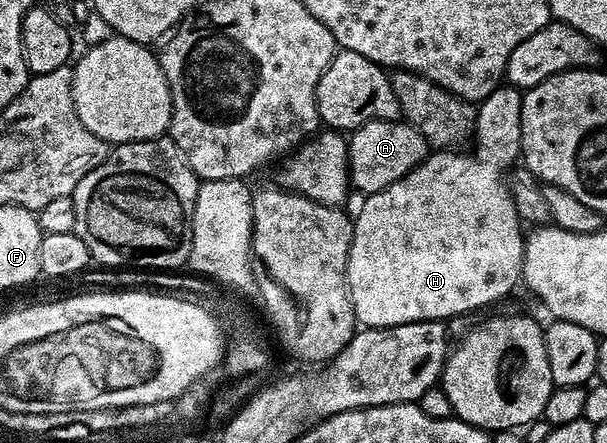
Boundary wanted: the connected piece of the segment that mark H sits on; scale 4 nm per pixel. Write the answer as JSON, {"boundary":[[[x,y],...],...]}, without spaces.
{"boundary":[[[502,85],[493,90],[487,98],[481,100],[477,107],[477,126],[471,136],[472,142],[477,142],[473,147],[473,152],[453,151],[454,149],[434,150],[425,156],[425,160],[414,171],[407,173],[399,181],[387,185],[387,189],[374,195],[364,196],[365,204],[358,209],[353,219],[353,240],[349,246],[349,260],[345,274],[349,282],[349,296],[353,302],[355,317],[362,328],[391,327],[407,322],[429,320],[449,321],[453,319],[452,315],[465,315],[468,311],[477,311],[480,307],[487,306],[488,303],[499,302],[516,283],[522,282],[521,266],[525,252],[526,232],[523,230],[519,213],[515,209],[513,193],[509,190],[507,182],[507,172],[518,162],[521,155],[521,96],[522,92],[518,88]]]}

